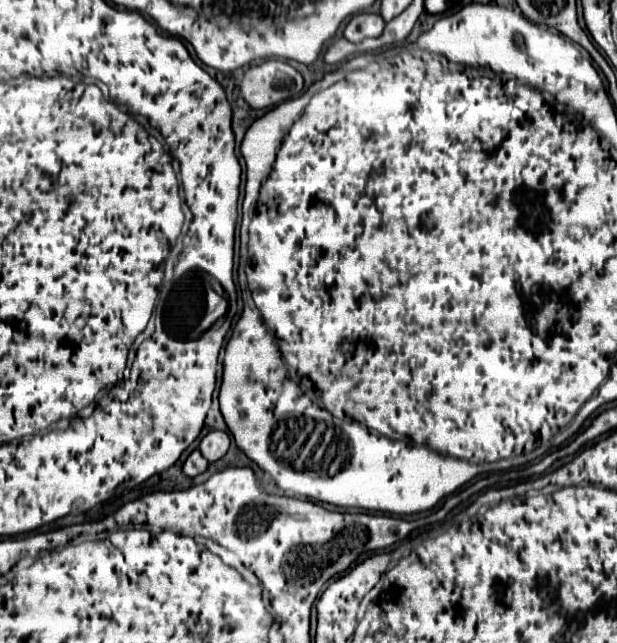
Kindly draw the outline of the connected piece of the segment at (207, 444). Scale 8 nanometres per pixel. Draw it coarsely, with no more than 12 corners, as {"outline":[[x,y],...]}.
{"outline":[[221,430],[207,433],[199,451],[209,463],[229,449],[229,435]]}

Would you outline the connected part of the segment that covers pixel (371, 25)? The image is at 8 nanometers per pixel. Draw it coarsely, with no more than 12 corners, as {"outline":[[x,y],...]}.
{"outline":[[357,13],[343,37],[361,43],[377,37],[385,21],[377,13]]}

